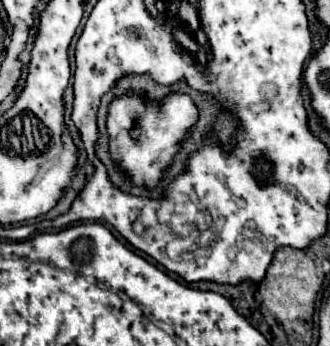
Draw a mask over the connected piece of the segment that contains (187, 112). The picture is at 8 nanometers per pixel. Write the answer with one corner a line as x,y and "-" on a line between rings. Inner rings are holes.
170,95
162,105
136,97
116,99
108,111
108,131
112,135
110,153
128,171
132,183
154,187
164,167
170,165
172,157
178,153
178,141
190,133
196,119
198,111
188,95

